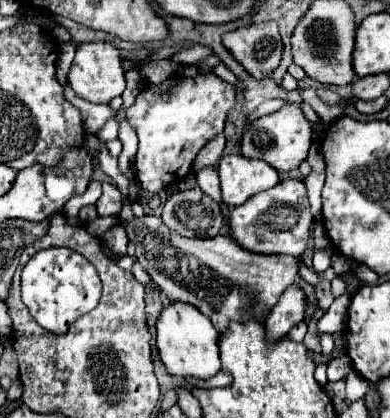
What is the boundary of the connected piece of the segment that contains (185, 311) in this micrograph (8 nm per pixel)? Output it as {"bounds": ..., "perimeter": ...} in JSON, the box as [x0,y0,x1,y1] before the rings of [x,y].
{"bounds":[157,302,221,380],"perimeter":[[[171,302],[163,308],[157,320],[157,350],[159,358],[165,364],[171,376],[179,378],[199,378],[209,380],[221,370],[219,360],[219,332],[213,328],[211,320],[195,310],[195,306],[187,306],[183,302]]]}

